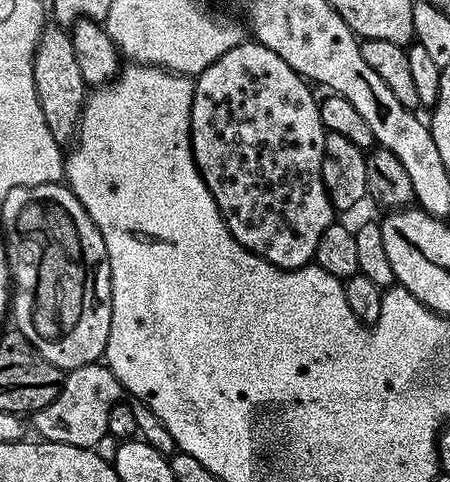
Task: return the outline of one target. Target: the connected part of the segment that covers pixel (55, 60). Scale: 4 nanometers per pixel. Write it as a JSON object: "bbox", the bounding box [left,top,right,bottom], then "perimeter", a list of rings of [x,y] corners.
{"bbox":[32,26,86,145],"perimeter":[[[45,26],[36,51],[32,54],[34,89],[38,93],[38,105],[42,105],[42,117],[46,117],[50,137],[54,137],[54,141],[61,145],[71,144],[75,140],[86,98],[86,84],[77,64],[77,55],[74,54],[71,39],[71,34],[63,26]]]}

